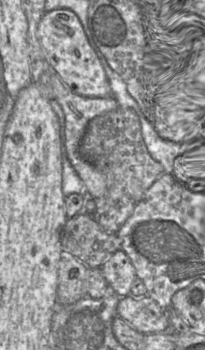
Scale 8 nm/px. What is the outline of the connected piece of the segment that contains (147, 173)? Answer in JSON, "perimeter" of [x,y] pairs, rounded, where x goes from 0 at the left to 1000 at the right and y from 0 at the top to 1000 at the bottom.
{"perimeter":[[[576,309],[571,314],[551,317],[551,320],[517,320],[507,326],[493,326],[483,331],[468,331],[459,340],[449,340],[420,369],[420,377],[395,400],[395,414],[390,414],[390,434],[395,443],[439,466],[449,466],[459,474],[468,474],[517,506],[517,520],[522,520],[522,537],[527,537],[527,554],[517,557],[517,563],[498,563],[483,569],[522,569],[532,574],[571,574],[580,569],[590,569],[595,563],[624,563],[634,569],[644,569],[659,580],[678,580],[683,574],[693,574],[707,563],[712,549],[722,546],[722,540],[785,506],[795,503],[815,486],[805,483],[805,477],[776,466],[771,460],[761,460],[732,440],[732,434],[722,431],[722,423],[712,417],[712,409],[702,403],[698,394],[698,383],[693,383],[693,369],[698,369],[698,357],[693,357],[693,334],[683,329],[683,323],[663,314],[649,311],[595,311],[595,309]]]}

